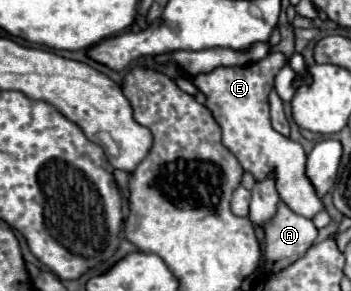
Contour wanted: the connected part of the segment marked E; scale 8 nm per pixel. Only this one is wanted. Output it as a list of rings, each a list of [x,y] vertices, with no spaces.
[[[271,51],[265,59],[245,67],[219,67],[217,71],[195,75],[193,83],[205,93],[205,105],[223,131],[223,145],[239,159],[243,169],[253,173],[255,179],[261,179],[261,175],[269,173],[269,167],[277,167],[277,191],[281,201],[299,215],[313,219],[325,205],[305,173],[305,151],[299,143],[277,133],[269,119],[269,91],[285,63],[287,59],[281,53]]]

